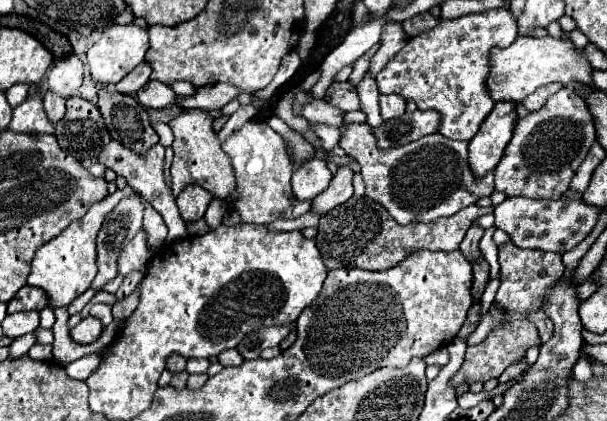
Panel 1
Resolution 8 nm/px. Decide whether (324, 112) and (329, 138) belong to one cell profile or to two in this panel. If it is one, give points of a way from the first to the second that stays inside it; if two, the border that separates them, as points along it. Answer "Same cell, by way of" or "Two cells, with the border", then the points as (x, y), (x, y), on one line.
Two cells, with the border (311, 122), (325, 123), (326, 125), (334, 125), (334, 127), (340, 128)

